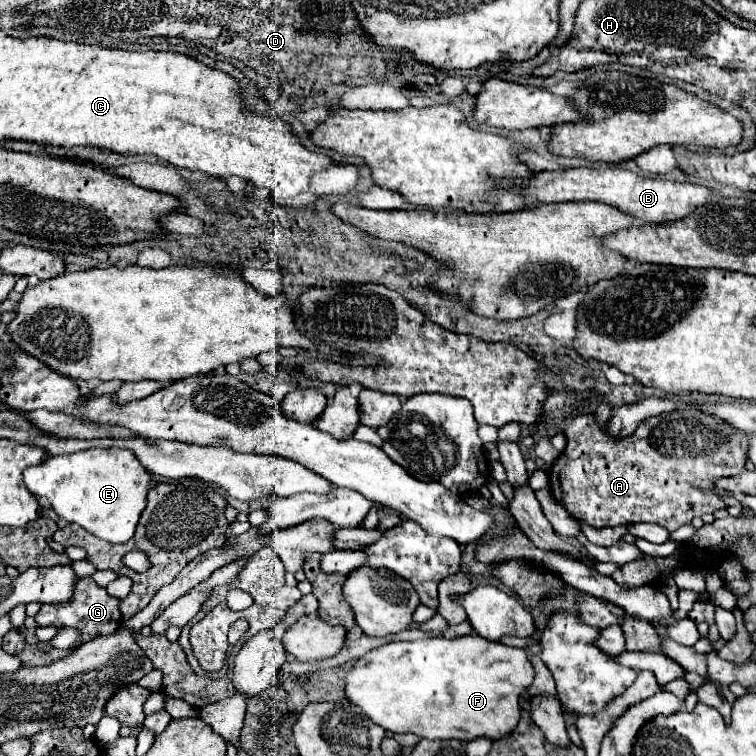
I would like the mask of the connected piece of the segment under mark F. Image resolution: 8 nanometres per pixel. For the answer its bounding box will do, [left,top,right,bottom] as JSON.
[345,634,533,740]

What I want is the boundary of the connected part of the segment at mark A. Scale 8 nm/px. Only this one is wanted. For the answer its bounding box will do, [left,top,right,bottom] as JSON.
[551,410,747,530]

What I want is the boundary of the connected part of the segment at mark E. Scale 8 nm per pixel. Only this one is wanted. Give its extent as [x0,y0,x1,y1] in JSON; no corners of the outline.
[23,448,151,544]

